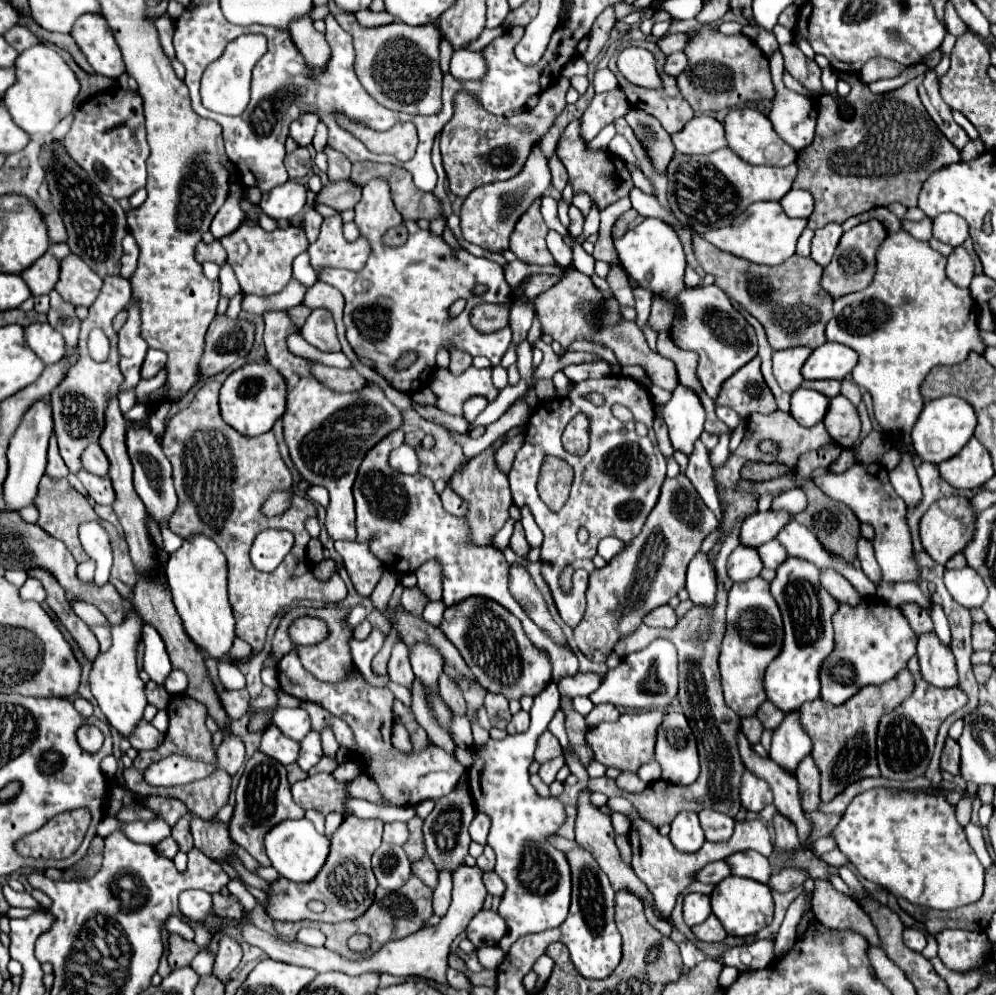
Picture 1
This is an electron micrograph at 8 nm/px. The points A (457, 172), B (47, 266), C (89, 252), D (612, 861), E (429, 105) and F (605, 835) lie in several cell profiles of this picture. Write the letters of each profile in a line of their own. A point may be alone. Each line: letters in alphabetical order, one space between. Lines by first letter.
A
B
C
D F
E

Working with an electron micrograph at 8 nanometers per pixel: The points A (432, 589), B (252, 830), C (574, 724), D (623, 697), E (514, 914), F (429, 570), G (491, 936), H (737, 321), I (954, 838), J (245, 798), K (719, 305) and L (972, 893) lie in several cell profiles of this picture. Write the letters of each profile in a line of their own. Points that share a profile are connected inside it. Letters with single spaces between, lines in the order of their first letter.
A F
B J
C
D
E
G
H K
I L

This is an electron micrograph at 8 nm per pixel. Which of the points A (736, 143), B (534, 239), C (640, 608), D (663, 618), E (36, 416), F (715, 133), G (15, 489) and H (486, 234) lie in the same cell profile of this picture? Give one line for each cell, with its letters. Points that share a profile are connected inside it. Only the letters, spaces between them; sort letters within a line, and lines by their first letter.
A
B
C
D
E G
F
H

